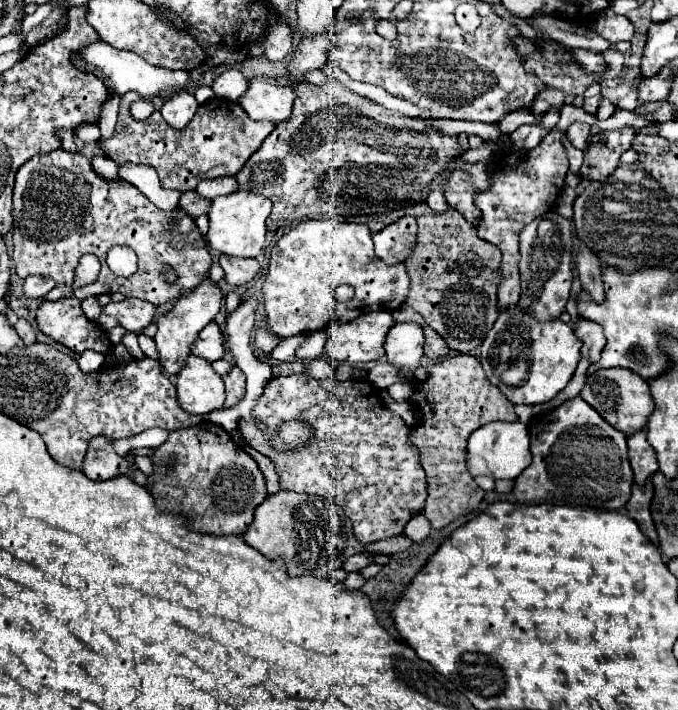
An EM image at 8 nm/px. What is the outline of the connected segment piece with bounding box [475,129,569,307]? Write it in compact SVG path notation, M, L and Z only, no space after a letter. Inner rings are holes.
M551 129L541 143L531 149L525 155L525 161L519 161L513 169L499 167L489 173L489 179L493 181L489 189L475 193L475 205L481 211L481 217L477 221L477 235L493 245L497 245L503 253L501 261L501 285L499 285L499 307L507 307L519 301L521 293L521 275L517 271L519 265L519 233L523 231L525 225L529 225L533 219L543 217L549 213L557 203L559 193L565 187L565 175L569 171L569 161L567 161L567 149L563 145L563 135L565 131L561 129Z

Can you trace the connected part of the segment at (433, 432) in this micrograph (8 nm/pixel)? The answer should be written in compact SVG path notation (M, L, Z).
M457 353L453 357L429 363L425 379L417 381L411 373L407 383L413 385L413 405L421 411L421 425L411 429L409 441L419 447L421 465L427 473L429 497L423 515L433 529L441 529L461 515L479 509L485 493L469 475L465 465L465 445L471 431L491 421L517 421L513 403L485 377L479 359L471 353Z

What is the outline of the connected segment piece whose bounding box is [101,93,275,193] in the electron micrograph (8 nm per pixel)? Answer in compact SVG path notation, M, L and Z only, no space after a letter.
M127 93L121 97L119 105L119 121L115 135L111 139L101 139L101 147L115 163L145 163L155 165L161 185L169 189L177 189L181 193L191 191L203 179L217 177L233 177L247 163L247 159L261 147L265 137L271 135L275 125L271 121L251 121L241 105L225 99L209 99L199 105L195 117L183 131L175 131L165 123L159 109L163 105L161 97L151 97L155 111L145 121L135 121L129 105L141 99L137 93Z

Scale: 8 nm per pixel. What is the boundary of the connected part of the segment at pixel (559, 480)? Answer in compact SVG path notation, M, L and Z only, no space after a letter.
M581 397L567 399L545 415L529 421L533 463L517 477L513 497L525 501L559 501L579 509L621 509L631 497L633 471L627 457L627 437L613 429Z

